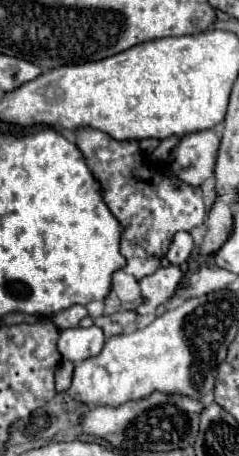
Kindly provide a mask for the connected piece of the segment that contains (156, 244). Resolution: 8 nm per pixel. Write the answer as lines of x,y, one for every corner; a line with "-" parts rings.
77,130
77,146
83,152
87,166
91,170
91,174
95,176
95,180
99,182
101,188
101,196
103,202
107,204
107,208
111,210
111,214
117,218
117,222
123,226
123,234
121,234
121,254
127,260
127,266
123,268
123,272
133,274
137,280
141,280
147,274
153,274
159,268
159,258
165,256
173,234
179,230
193,230
195,226
201,226
205,222
207,216
207,208
203,202
203,192
201,188
193,188
181,180
177,180
175,176
163,174
159,170
159,176
147,168
145,164
145,156
139,150
137,142
117,142
113,138
109,138
107,134
99,132
99,130

